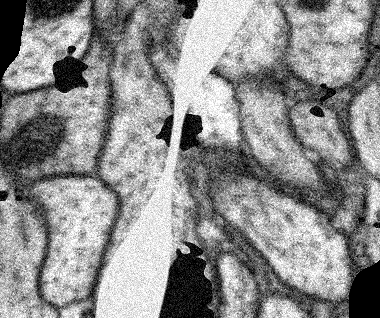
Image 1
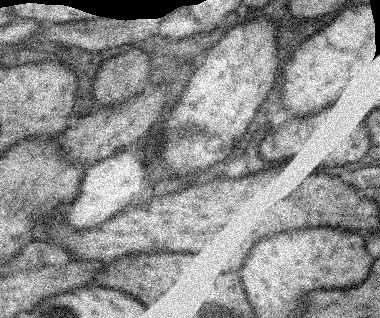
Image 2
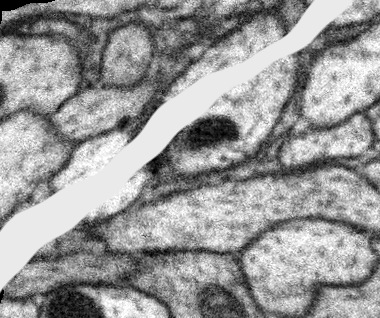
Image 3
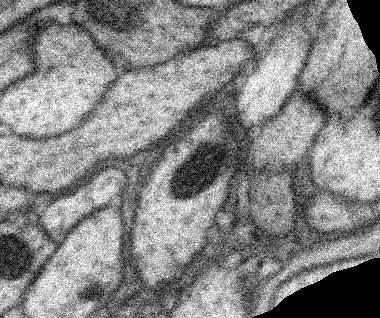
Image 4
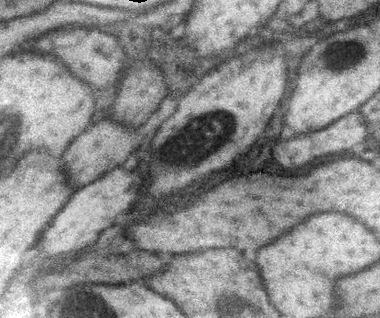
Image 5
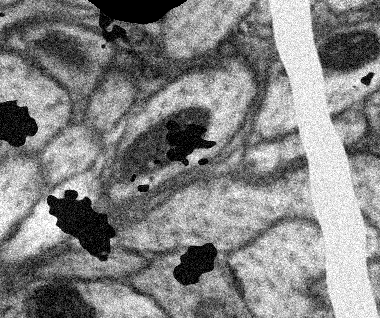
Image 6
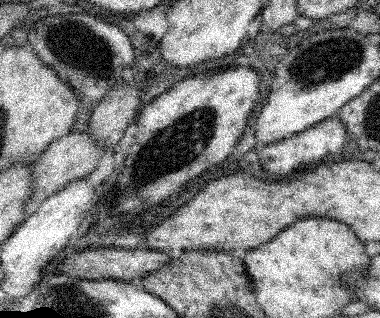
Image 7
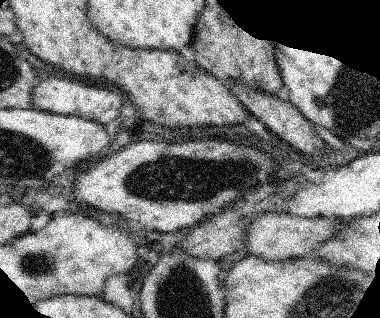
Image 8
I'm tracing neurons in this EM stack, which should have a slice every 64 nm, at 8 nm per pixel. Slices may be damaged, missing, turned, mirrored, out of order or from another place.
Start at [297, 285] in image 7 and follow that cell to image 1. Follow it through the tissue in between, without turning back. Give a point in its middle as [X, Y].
[80, 213]

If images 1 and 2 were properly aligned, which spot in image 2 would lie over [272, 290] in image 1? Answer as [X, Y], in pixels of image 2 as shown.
[285, 96]

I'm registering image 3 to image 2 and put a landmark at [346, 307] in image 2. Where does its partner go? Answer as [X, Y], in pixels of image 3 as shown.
[347, 304]

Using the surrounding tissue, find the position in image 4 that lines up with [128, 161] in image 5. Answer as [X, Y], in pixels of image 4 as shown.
[262, 121]

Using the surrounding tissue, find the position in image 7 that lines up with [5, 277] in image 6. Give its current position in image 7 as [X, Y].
[13, 275]

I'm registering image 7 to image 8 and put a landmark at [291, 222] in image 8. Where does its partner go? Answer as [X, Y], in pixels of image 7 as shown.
[56, 190]

